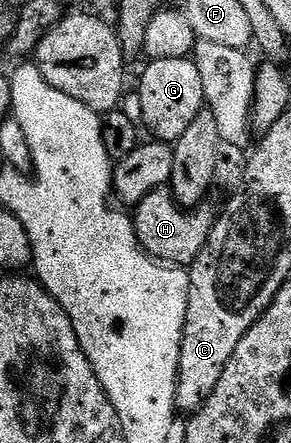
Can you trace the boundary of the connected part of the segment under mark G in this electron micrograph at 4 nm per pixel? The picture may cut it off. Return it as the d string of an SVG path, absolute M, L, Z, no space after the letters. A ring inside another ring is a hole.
M187 57L149 60L147 64L138 86L144 116L143 128L147 132L149 129L152 132L149 134L155 140L175 143L186 131L186 127L190 127L198 111L205 108L202 75L198 75L195 60Z

